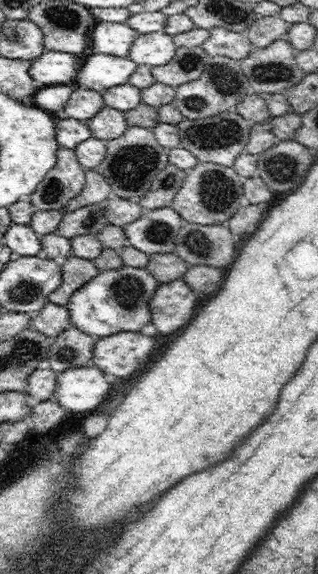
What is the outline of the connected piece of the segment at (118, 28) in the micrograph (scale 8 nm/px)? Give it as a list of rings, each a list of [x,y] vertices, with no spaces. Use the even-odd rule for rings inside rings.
[[[98,21],[93,30],[93,51],[119,57],[128,57],[133,42],[139,37],[127,22],[115,24]]]

